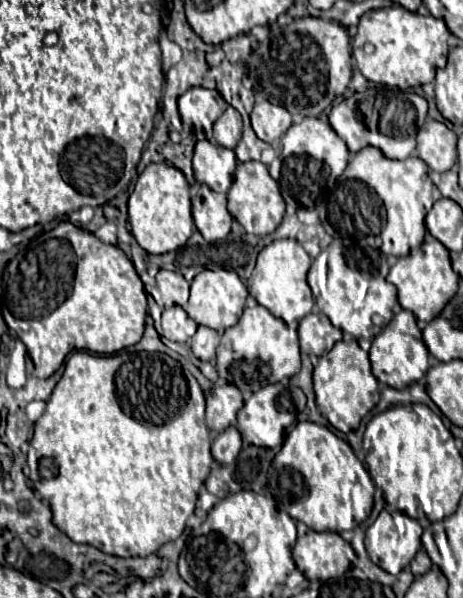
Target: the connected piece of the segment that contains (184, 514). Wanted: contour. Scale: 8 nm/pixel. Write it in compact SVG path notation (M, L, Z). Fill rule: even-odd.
M124 350L124 352L114 354L114 356L94 356L94 354L88 354L88 352L72 352L72 356L68 358L68 362L64 366L62 382L56 384L56 388L52 390L52 396L46 400L44 414L36 420L34 438L29 442L30 448L26 457L29 479L32 480L32 486L40 492L42 500L46 500L50 504L52 514L54 514L54 524L72 542L90 544L90 546L94 546L94 548L98 548L98 550L102 550L106 554L114 554L114 556L122 556L122 558L148 556L152 552L156 552L162 544L176 540L184 532L188 516L194 512L200 486L204 484L204 480L206 480L206 476L210 472L210 464L212 464L210 430L208 430L205 422L206 402L196 378L190 378L190 376L186 378L182 374L180 362L176 362L168 354L128 352L128 350Z

